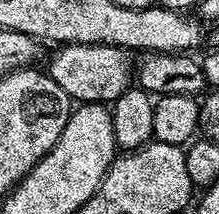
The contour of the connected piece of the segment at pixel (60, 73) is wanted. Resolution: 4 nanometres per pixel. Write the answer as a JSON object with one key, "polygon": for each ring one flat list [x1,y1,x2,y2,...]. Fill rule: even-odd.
{"polygon":[[65,44,52,51,46,71,77,103,108,106,124,91,133,87,134,56,127,48,115,48,112,44]]}

